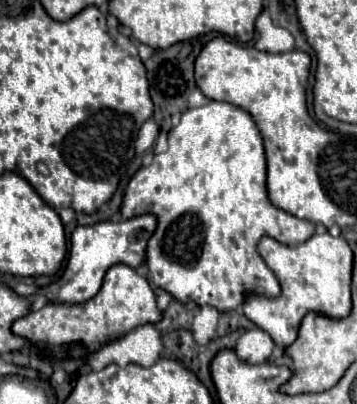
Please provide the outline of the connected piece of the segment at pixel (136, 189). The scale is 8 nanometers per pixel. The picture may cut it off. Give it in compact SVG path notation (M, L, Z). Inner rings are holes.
M219 101L187 109L181 115L179 125L169 131L169 149L165 153L157 153L151 165L141 167L131 177L121 203L123 219L143 213L157 217L157 229L149 237L145 249L149 283L167 291L181 303L193 301L201 307L209 305L221 313L237 309L249 295L279 297L279 281L257 253L257 243L263 235L267 235L283 243L299 245L315 233L315 225L271 205L265 189L265 175L267 169L261 133L249 113L231 103Z

